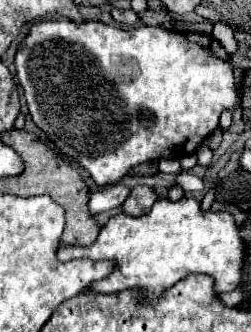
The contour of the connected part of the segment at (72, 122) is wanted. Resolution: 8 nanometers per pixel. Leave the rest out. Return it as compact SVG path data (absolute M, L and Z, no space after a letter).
M42 21L36 23L30 31L30 35L24 39L24 45L16 53L16 77L24 89L24 99L28 103L28 111L32 115L32 121L36 127L40 127L48 139L62 151L64 155L72 157L84 171L90 173L92 181L98 187L114 185L118 183L132 167L142 165L146 161L156 159L178 159L182 155L194 153L204 137L208 137L218 127L218 117L222 109L232 109L234 101L230 97L230 57L224 53L218 41L206 35L198 33L170 33L162 27L114 27L100 21L86 21L86 23L74 23L74 21Z

